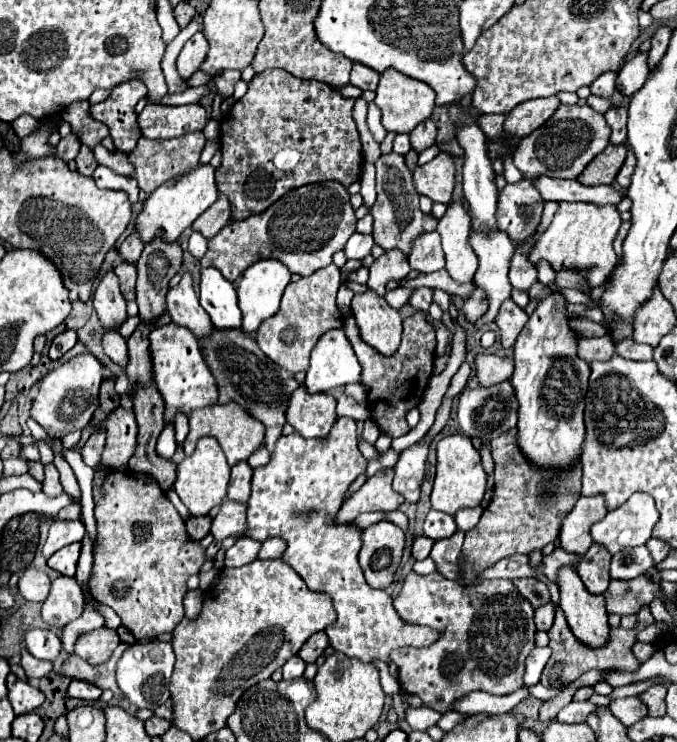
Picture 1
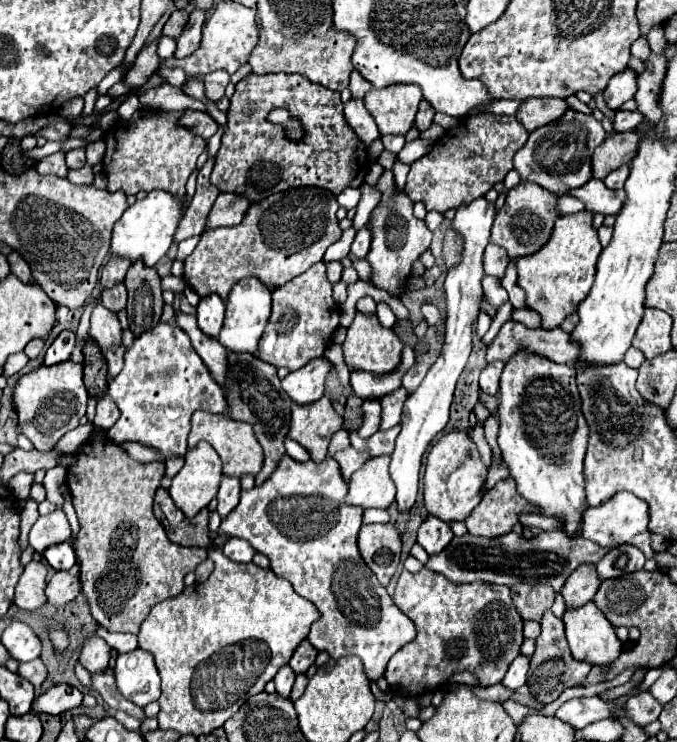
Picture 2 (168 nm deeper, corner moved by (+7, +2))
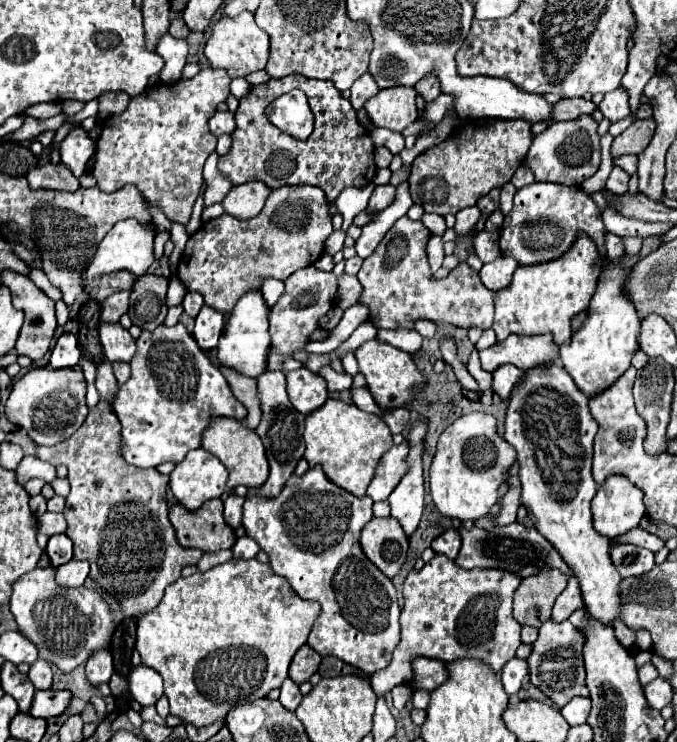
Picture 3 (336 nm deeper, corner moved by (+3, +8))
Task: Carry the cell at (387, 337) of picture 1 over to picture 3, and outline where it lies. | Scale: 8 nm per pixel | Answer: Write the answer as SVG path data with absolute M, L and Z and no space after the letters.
M377 338L363 342L355 350L355 358L359 362L359 372L367 380L367 388L373 394L375 402L381 408L399 408L413 398L413 392L425 384L425 378L417 370L413 356L405 350L399 350L387 342L379 342Z

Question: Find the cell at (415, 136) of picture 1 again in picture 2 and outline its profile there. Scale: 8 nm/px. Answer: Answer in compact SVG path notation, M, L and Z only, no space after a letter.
M421 100L419 102L419 112L417 112L417 118L415 118L415 126L421 132L427 130L431 126L431 122L433 122L433 114L435 114L435 110L431 108L431 104L427 100Z

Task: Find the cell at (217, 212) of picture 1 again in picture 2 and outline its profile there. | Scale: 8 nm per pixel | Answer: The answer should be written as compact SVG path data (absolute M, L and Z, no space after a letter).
M233 192L219 194L215 204L213 204L213 210L207 218L207 228L241 224L241 220L245 218L245 212L249 210L249 206L251 206L251 202L241 194L233 194Z

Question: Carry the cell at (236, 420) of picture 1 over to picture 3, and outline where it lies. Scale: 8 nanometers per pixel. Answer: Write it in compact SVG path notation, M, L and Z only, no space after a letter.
M213 418L213 422L209 422L209 426L205 428L201 446L211 454L215 454L225 464L229 472L229 480L227 480L229 490L239 484L247 488L261 486L267 480L269 464L267 464L263 442L257 438L257 432L247 428L243 422L237 422L235 418Z

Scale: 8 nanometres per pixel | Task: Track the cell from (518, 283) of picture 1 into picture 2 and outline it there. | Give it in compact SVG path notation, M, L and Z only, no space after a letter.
M487 244L485 252L483 252L485 274L499 278L499 276L503 276L507 264L509 264L509 258L505 256L505 250L497 248L497 244Z

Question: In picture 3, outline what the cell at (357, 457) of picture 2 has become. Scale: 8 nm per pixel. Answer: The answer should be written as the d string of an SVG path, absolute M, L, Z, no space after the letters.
M329 398L321 408L305 416L305 458L309 466L321 464L327 478L355 496L365 496L381 456L393 446L389 426L375 414L359 410L355 404Z

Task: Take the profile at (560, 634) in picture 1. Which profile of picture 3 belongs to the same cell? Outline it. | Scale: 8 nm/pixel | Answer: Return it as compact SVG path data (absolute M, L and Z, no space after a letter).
M549 618L539 628L539 638L533 642L533 652L527 658L531 684L539 688L545 696L553 700L559 708L563 708L573 696L589 696L589 688L585 686L585 668L583 668L583 638L579 630L569 622L553 622Z

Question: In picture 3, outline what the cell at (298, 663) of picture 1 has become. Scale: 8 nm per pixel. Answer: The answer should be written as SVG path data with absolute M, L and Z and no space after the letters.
M287 676L285 678L285 682L281 684L281 696L279 696L279 702L285 706L285 708L289 708L289 710L295 710L297 708L297 704L301 702L301 692L299 692L299 686Z

